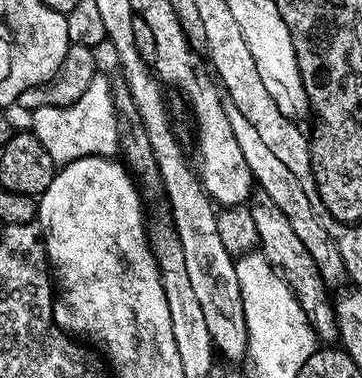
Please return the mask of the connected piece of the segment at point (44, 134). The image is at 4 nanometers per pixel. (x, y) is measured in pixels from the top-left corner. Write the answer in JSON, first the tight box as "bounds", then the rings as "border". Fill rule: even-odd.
{"bounds":[31,76,122,163],"border":[[[97,76],[69,106],[43,106],[31,111],[31,133],[42,140],[46,152],[58,163],[73,162],[79,158],[110,158],[122,146],[122,119],[112,99],[112,82]]]}

